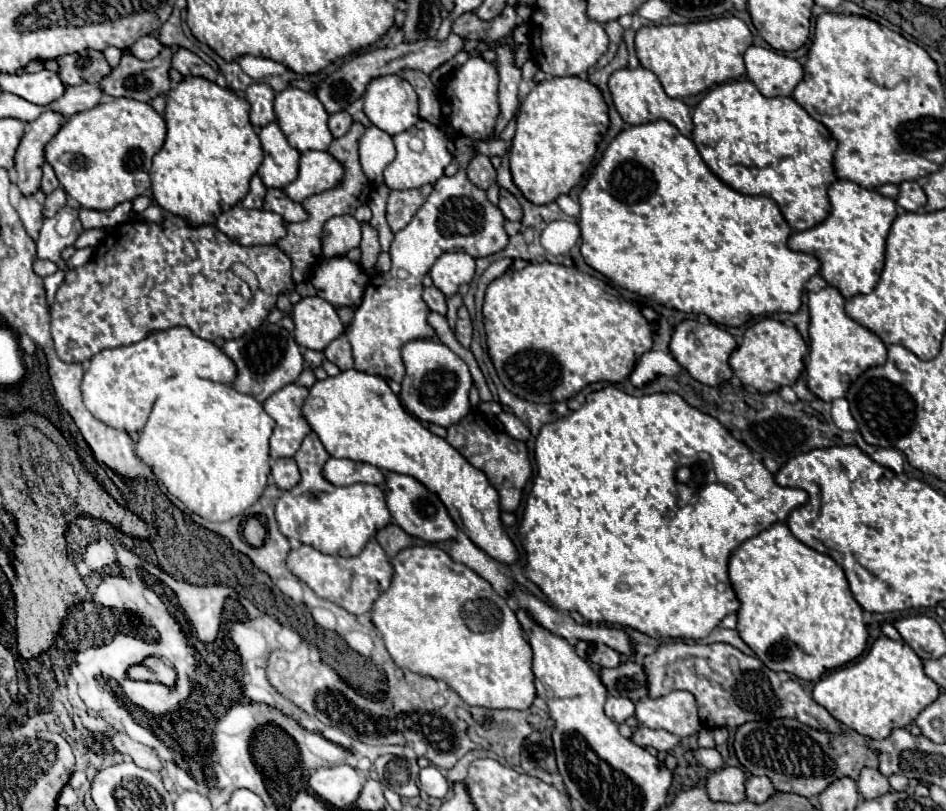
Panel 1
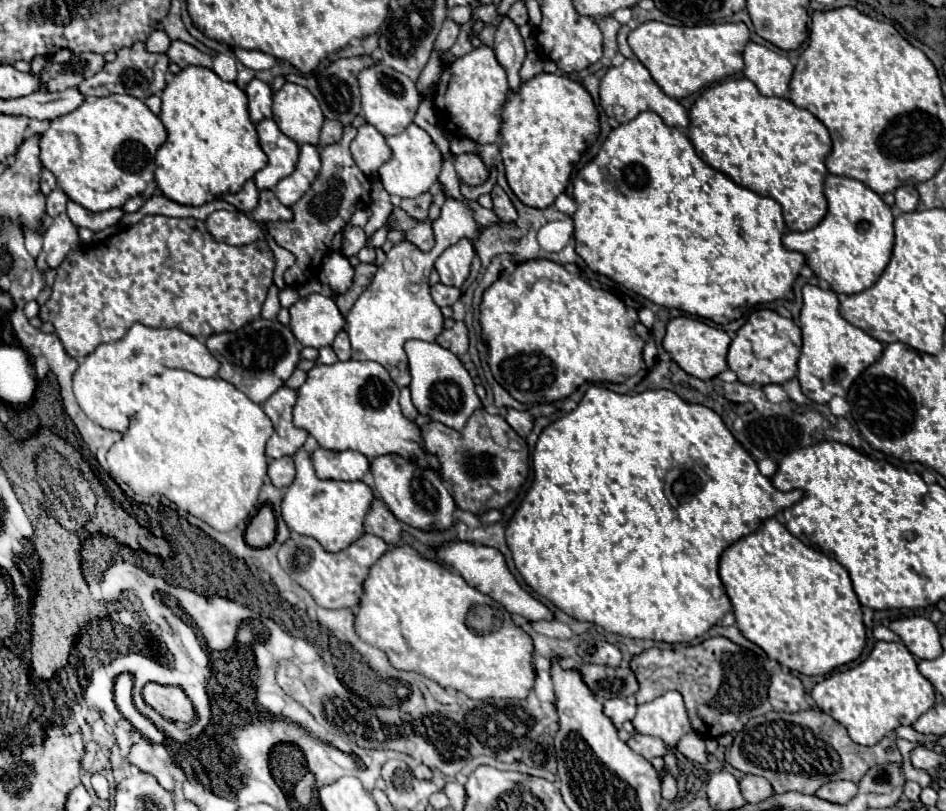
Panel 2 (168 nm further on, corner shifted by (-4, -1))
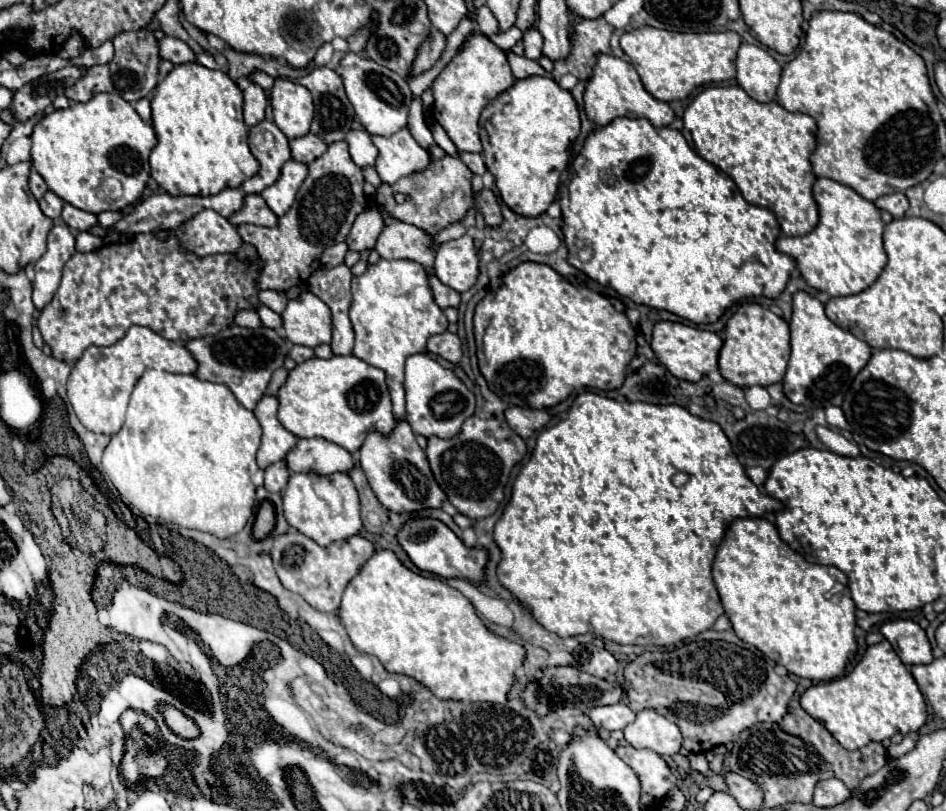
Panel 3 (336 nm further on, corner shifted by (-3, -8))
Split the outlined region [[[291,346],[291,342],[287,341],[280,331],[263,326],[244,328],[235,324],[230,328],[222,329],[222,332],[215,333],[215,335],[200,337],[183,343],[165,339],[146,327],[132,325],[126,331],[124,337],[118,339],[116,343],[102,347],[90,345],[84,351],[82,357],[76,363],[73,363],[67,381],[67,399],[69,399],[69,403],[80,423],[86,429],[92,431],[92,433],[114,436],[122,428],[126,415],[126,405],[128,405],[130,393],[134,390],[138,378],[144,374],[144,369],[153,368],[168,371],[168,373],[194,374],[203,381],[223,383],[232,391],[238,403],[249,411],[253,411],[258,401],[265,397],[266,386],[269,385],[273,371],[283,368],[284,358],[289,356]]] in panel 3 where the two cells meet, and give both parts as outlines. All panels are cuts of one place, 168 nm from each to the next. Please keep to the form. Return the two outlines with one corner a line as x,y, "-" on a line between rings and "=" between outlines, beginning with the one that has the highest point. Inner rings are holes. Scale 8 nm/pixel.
236,324
215,335
188,340
184,344
197,363
193,374
203,381
223,383
249,411
253,411
258,401
265,397
273,371
283,368
284,358
289,356
292,346
280,331
263,326
244,328
=
132,325
124,337
112,345
90,345
71,366
67,381
67,399
80,423
92,433
108,436
118,433
125,420
130,393
138,378
144,374
144,369
149,368
192,375
197,363
183,342
170,341
140,325

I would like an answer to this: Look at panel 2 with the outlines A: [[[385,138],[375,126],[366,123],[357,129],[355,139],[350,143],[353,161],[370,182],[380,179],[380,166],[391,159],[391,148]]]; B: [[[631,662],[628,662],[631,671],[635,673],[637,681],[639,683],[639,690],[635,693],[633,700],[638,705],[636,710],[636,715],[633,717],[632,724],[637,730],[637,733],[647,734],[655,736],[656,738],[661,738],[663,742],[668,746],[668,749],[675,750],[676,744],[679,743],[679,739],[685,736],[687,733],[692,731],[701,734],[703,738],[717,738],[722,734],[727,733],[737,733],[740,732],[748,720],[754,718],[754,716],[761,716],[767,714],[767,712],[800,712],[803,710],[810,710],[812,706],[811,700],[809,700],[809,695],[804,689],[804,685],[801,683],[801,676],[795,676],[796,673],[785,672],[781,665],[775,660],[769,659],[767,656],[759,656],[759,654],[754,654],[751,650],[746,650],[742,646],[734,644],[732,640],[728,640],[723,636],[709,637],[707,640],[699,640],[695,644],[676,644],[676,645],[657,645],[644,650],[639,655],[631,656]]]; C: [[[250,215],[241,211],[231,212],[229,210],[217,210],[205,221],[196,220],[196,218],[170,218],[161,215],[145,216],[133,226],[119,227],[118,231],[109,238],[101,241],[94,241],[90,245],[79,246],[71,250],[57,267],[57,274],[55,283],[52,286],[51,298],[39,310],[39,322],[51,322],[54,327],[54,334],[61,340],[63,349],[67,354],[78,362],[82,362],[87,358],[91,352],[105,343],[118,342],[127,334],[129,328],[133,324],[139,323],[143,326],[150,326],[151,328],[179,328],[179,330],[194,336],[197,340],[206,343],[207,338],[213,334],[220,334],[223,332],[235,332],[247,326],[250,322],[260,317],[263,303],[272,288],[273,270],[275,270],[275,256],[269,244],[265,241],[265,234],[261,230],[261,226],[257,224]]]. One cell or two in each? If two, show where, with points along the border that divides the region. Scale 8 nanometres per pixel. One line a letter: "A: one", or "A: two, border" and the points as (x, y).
A: one
B: two, border (638, 705), (657, 697), (665, 691), (678, 691), (683, 698), (692, 730)
C: two, border (204, 221), (206, 229), (217, 241), (244, 245), (256, 239), (264, 240)

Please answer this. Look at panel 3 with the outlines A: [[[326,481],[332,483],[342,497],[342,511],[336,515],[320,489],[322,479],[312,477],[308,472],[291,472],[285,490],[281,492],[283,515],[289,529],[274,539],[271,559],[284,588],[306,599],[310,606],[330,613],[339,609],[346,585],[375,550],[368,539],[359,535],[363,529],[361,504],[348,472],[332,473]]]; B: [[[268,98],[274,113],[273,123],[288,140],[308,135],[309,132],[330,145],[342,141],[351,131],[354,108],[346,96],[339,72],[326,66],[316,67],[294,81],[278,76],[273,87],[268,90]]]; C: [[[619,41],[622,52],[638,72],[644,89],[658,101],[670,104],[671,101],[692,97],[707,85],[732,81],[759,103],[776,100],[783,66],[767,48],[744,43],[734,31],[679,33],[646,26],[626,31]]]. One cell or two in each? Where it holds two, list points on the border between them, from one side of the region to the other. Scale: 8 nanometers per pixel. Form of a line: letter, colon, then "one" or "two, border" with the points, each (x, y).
A: two, border (289, 526), (299, 530), (322, 546), (334, 540), (346, 538), (354, 534), (358, 535)
B: two, border (294, 81), (302, 84), (312, 97), (313, 114), (309, 125), (309, 132)
C: two, border (743, 42), (736, 51), (734, 80)

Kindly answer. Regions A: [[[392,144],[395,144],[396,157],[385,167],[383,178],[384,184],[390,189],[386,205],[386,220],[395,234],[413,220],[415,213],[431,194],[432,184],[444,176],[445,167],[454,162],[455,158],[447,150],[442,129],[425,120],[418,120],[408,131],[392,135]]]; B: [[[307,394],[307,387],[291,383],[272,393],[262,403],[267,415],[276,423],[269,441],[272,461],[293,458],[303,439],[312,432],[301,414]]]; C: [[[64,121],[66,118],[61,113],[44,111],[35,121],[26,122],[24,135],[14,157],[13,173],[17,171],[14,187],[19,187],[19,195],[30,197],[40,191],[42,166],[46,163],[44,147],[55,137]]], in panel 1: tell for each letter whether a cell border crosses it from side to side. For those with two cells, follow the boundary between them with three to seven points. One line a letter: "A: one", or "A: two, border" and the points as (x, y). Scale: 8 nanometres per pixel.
A: two, border (431, 184), (423, 184), (406, 190), (390, 190)
B: one
C: one

